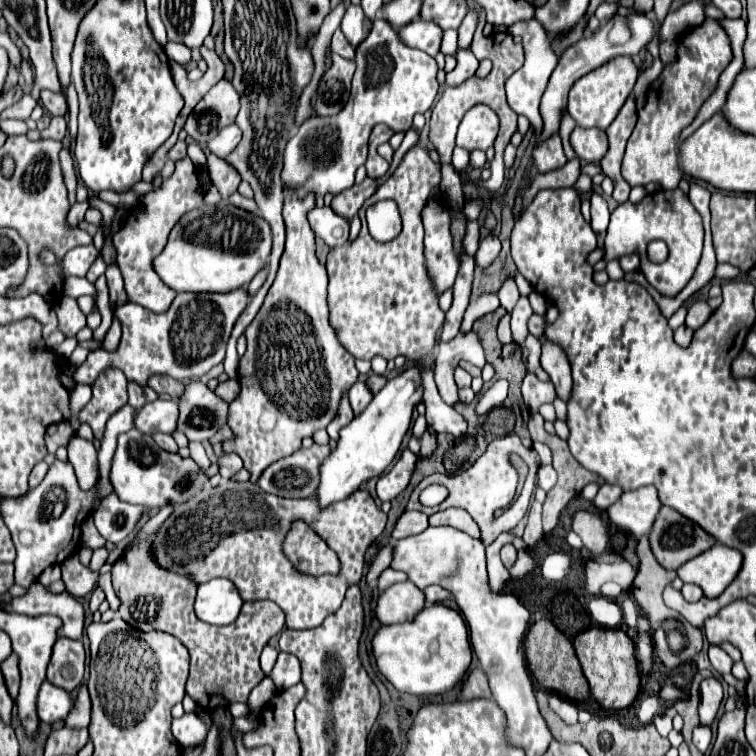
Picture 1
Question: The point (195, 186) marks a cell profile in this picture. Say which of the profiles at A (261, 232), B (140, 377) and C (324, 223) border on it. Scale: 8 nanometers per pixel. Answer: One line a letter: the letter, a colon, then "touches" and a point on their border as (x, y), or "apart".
A: touches (164, 248)
B: touches (154, 311)
C: apart

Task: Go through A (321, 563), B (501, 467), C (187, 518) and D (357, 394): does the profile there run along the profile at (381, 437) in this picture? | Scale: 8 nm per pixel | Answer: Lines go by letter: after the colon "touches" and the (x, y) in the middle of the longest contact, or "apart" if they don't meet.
A: apart
B: apart
C: touches (334, 501)
D: touches (365, 407)

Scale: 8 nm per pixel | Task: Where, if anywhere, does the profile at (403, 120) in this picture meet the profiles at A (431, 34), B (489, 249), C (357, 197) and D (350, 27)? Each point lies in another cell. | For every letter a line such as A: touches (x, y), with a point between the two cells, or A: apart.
A: touches (413, 47)
B: apart
C: touches (344, 189)
D: touches (367, 35)

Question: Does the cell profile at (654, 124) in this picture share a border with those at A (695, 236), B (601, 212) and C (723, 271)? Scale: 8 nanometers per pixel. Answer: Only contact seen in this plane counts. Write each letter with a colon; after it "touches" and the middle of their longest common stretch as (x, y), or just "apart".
A: touches (669, 189)
B: apart
C: apart

